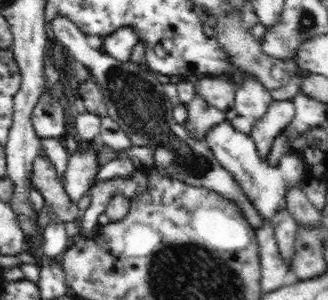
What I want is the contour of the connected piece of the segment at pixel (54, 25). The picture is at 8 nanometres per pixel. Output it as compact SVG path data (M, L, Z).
M56 16L52 20L49 34L56 43L67 48L69 56L73 56L89 70L93 81L103 94L108 116L120 125L120 129L128 135L133 146L153 148L155 172L190 186L203 186L221 194L223 198L235 202L240 207L241 213L255 231L262 226L262 215L246 197L246 193L232 174L218 162L206 141L191 138L184 125L174 120L172 114L175 106L168 100L164 84L160 83L154 72L137 63L121 63L116 57L92 48L88 44L87 35L65 16Z

